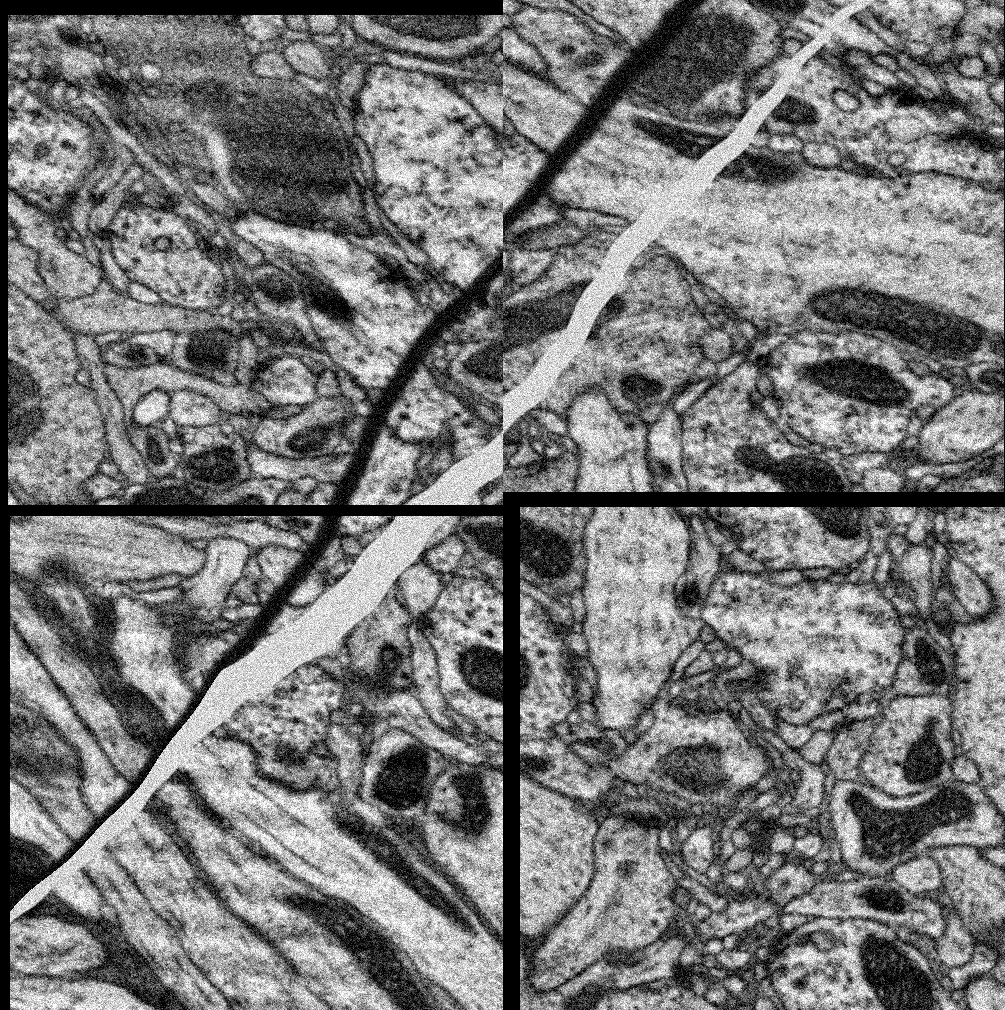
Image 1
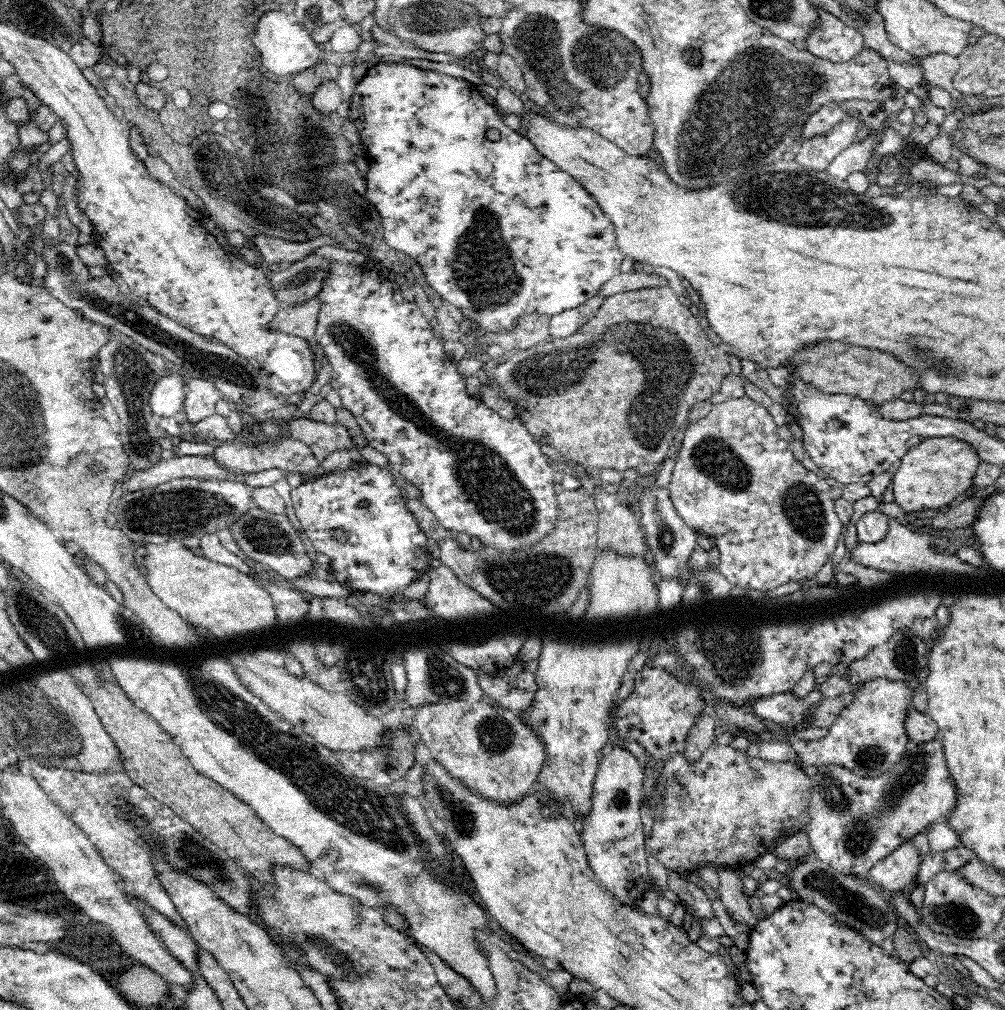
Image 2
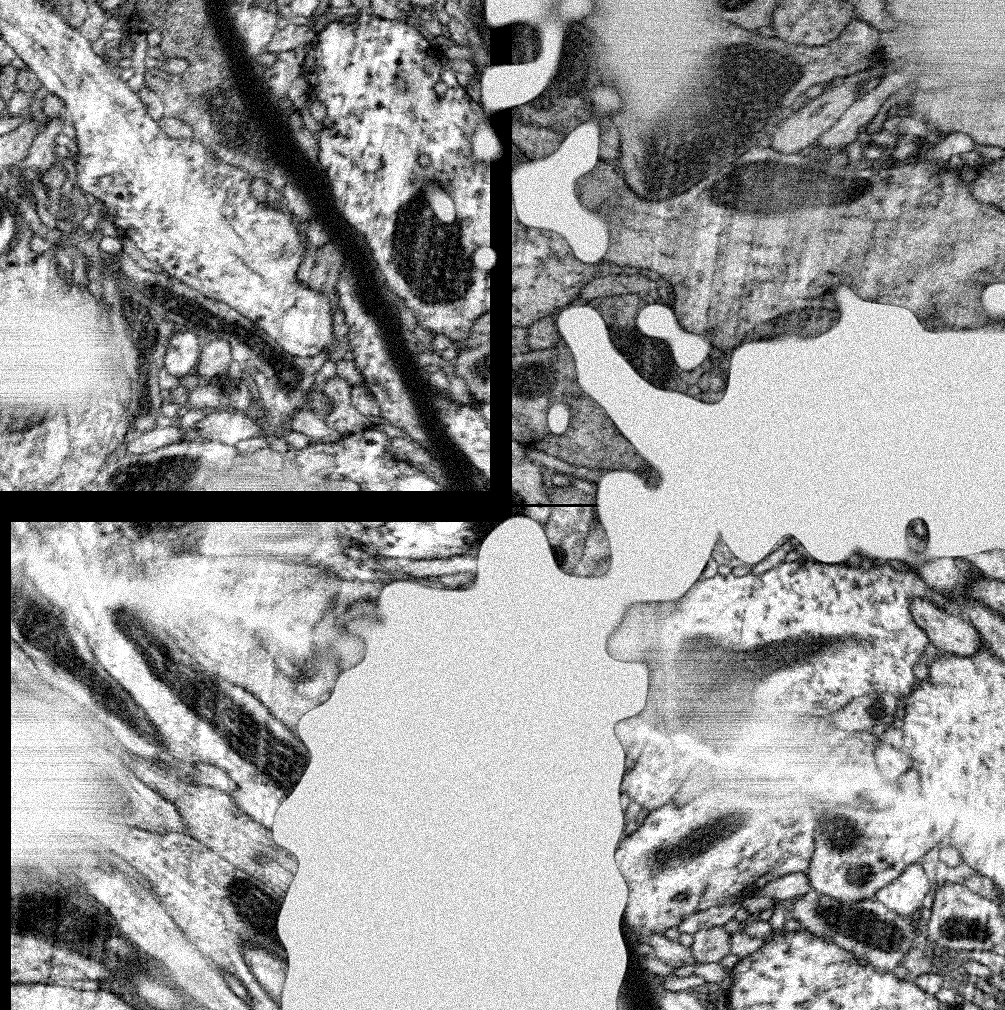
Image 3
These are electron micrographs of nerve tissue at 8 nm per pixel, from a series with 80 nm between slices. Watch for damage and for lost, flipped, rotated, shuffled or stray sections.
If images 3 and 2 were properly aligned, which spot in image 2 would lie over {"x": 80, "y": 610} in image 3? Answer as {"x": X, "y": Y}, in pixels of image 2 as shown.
{"x": 73, "y": 600}

